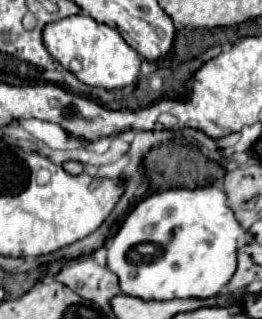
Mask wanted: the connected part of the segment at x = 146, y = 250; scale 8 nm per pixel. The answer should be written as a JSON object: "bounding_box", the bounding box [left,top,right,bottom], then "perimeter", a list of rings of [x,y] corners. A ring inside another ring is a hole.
{"bounding_box":[106,187,242,301],"perimeter":[[[218,187],[170,189],[152,193],[128,213],[120,231],[106,245],[108,269],[116,273],[122,293],[144,301],[212,299],[222,291],[222,287],[232,279],[236,271],[240,231],[242,227],[234,219],[234,213],[226,203],[226,195]]]}

